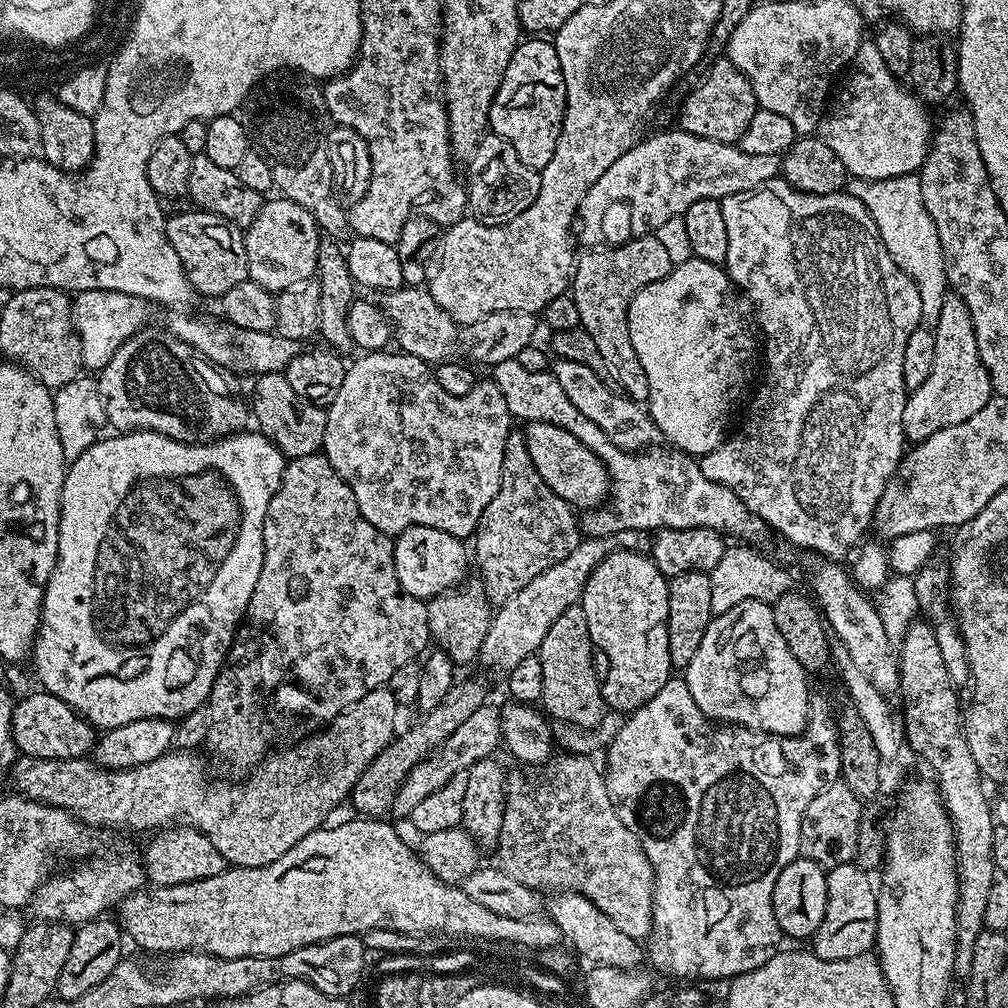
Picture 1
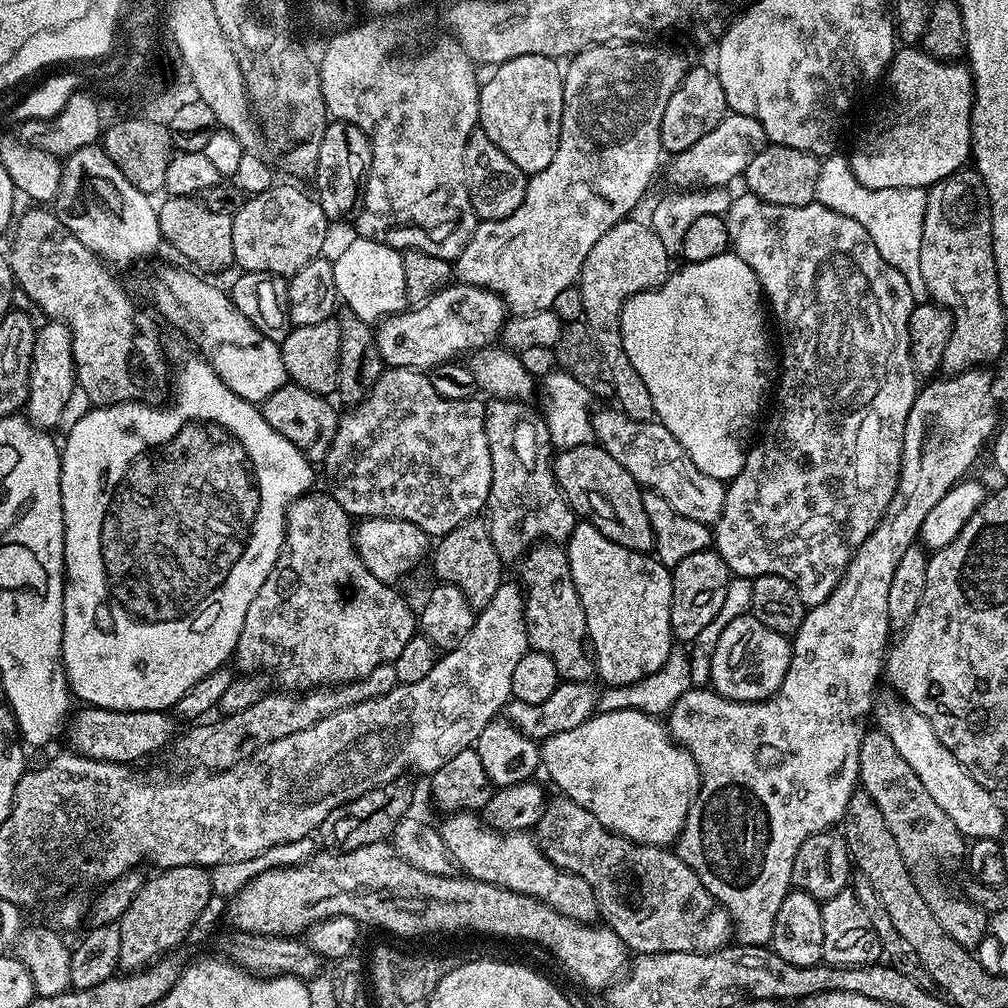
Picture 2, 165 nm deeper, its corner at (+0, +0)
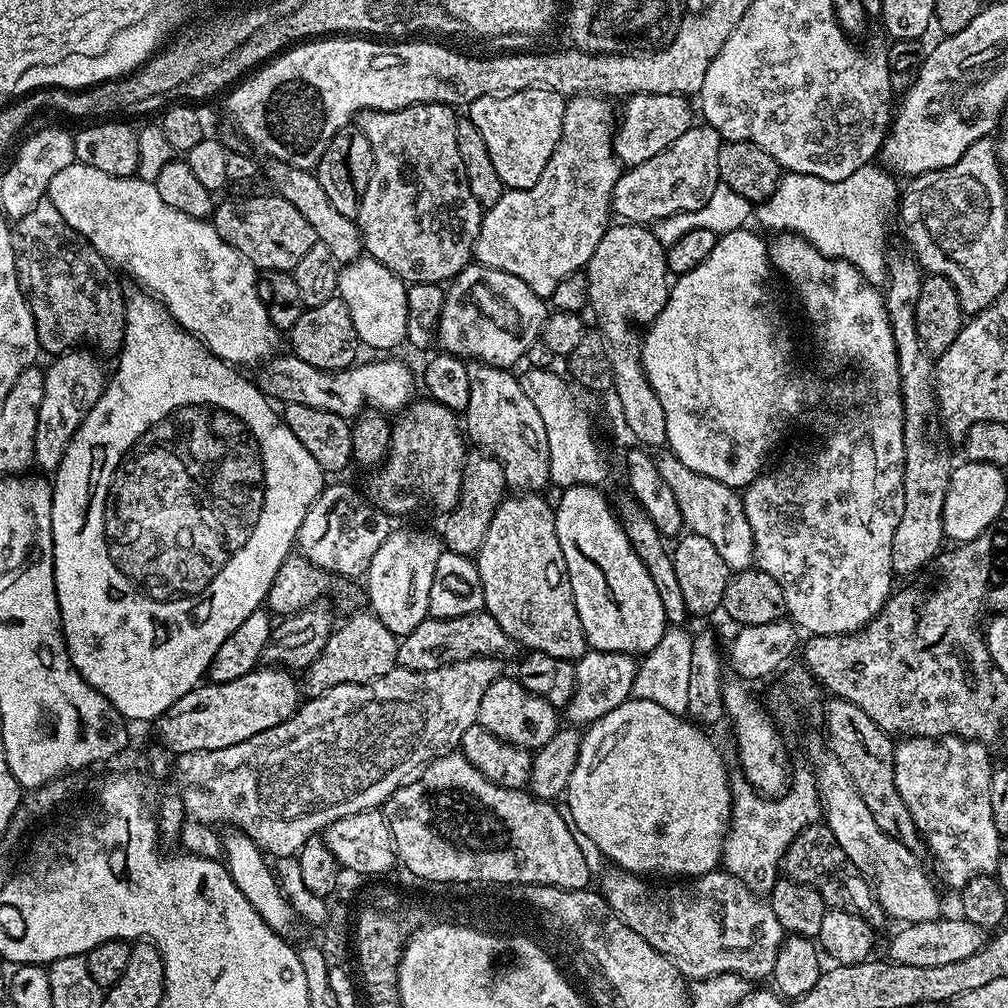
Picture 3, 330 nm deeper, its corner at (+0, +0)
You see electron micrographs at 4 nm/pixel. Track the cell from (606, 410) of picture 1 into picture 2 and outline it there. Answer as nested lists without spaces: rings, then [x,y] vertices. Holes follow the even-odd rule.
[[[609,406],[601,412],[600,409],[593,411],[592,431],[600,447],[610,454],[610,458],[614,458],[614,462],[630,470],[641,489],[666,498],[666,502],[670,502],[678,514],[694,518],[694,522],[715,525],[724,509],[725,481],[710,478],[710,474],[702,474],[702,470],[690,462],[690,454],[678,446],[674,434],[670,434],[663,424],[652,420],[635,420]]]

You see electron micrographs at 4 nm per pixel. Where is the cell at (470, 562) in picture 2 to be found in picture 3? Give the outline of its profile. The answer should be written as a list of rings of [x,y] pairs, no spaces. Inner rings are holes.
[[[487,454],[469,455],[464,461],[462,482],[458,502],[451,512],[443,517],[443,547],[454,554],[475,557],[486,538],[486,530],[490,530],[492,511],[506,495],[504,471],[494,457]]]

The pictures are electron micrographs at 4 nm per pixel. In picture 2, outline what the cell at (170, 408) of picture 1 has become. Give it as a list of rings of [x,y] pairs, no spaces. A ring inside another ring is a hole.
[[[32,206],[29,212],[19,213],[14,227],[11,229],[12,249],[6,252],[8,264],[12,267],[12,279],[20,288],[45,312],[45,317],[55,318],[57,321],[67,324],[68,329],[72,331],[72,357],[76,363],[76,382],[78,387],[86,390],[86,394],[91,398],[93,405],[103,406],[105,404],[123,404],[125,400],[134,400],[137,402],[152,402],[157,398],[156,392],[152,387],[155,384],[164,384],[168,380],[168,364],[164,361],[164,352],[160,349],[160,332],[156,329],[156,324],[144,312],[136,309],[136,304],[130,297],[124,293],[124,288],[118,281],[112,277],[113,269],[107,263],[101,261],[100,257],[94,255],[78,238],[74,238],[70,233],[64,231],[62,222],[56,217],[55,211],[48,212],[44,206]]]

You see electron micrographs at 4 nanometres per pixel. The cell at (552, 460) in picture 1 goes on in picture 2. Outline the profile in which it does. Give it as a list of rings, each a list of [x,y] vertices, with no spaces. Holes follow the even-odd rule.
[[[599,443],[559,449],[552,461],[552,473],[556,475],[560,493],[577,517],[591,522],[610,542],[618,542],[626,550],[645,554],[653,551],[652,527],[646,518],[646,506],[642,506],[644,492],[640,484]]]

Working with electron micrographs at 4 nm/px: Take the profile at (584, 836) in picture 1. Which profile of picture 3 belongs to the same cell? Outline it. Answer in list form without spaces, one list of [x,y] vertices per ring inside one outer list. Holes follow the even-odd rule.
[[[609,867],[609,872],[603,873],[604,888],[602,895],[604,901],[618,913],[622,922],[634,930],[654,950],[658,950],[665,958],[670,960],[678,969],[680,975],[689,981],[705,980],[718,974],[739,972],[748,977],[749,981],[756,982],[771,977],[774,958],[778,954],[780,944],[786,935],[784,927],[774,918],[774,910],[767,899],[761,898],[757,893],[751,892],[742,881],[734,878],[729,872],[717,870],[707,872],[701,876],[685,879],[683,882],[668,882],[648,884],[645,877],[627,872],[621,868]]]

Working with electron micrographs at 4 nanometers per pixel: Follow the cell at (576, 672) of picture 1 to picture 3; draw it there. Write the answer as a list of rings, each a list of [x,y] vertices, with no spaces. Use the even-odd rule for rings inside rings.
[[[508,494],[492,511],[490,530],[474,559],[482,578],[484,611],[524,650],[573,662],[589,651],[574,606],[566,558],[558,546],[556,510],[540,494]]]

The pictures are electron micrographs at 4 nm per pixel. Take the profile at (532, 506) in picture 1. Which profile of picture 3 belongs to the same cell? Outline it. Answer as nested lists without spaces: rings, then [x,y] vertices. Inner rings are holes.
[[[472,362],[468,364],[470,374],[470,402],[462,414],[462,424],[469,441],[477,444],[477,449],[494,457],[504,471],[504,482],[509,489],[520,494],[540,494],[550,484],[550,448],[546,442],[546,428],[542,426],[542,416],[534,407],[534,402],[526,398],[519,379],[507,368],[495,368],[493,364]]]

